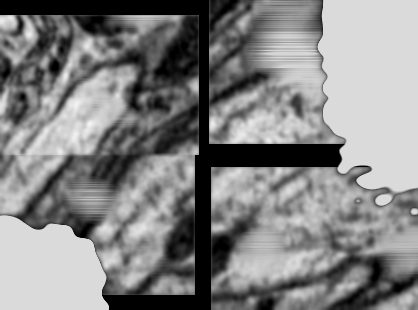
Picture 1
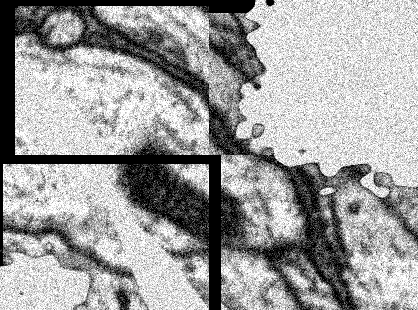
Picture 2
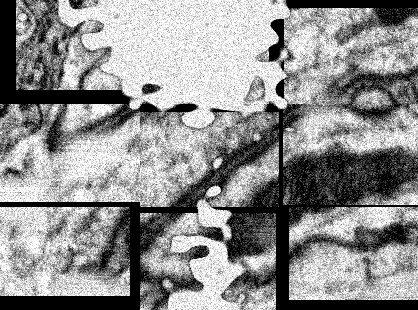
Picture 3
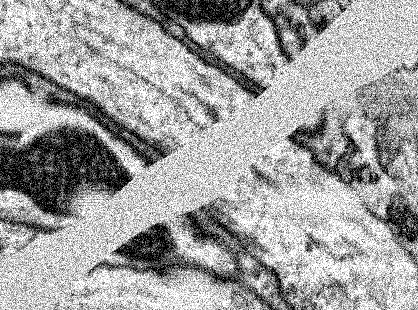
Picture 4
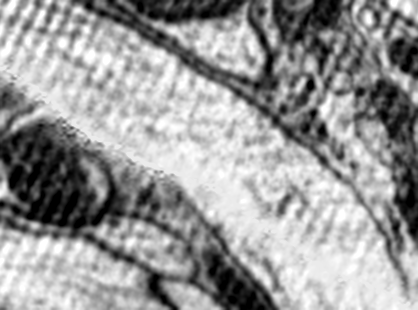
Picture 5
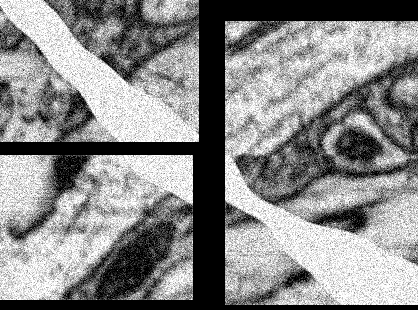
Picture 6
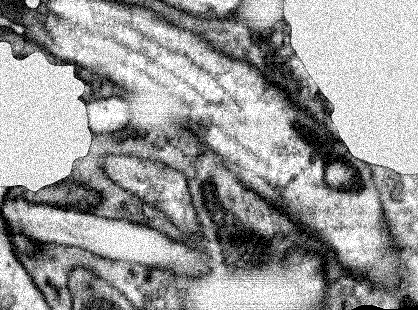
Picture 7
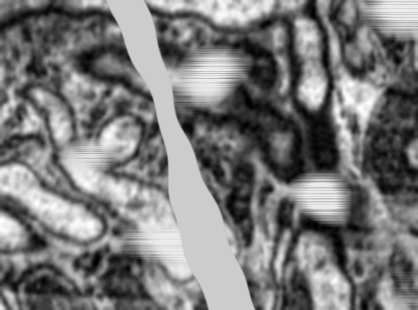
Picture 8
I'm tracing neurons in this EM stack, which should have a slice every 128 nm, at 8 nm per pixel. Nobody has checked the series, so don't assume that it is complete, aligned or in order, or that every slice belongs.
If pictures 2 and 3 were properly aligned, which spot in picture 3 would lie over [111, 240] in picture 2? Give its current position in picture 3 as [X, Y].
[262, 274]

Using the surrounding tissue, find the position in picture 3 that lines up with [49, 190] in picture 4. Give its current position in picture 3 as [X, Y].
[342, 194]

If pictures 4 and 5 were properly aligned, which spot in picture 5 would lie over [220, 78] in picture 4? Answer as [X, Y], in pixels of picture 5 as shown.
[213, 88]

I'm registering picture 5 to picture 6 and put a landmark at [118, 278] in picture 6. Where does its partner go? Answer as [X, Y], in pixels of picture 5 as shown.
[233, 285]

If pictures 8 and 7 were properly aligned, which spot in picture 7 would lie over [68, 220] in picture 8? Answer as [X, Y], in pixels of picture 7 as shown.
[82, 200]

